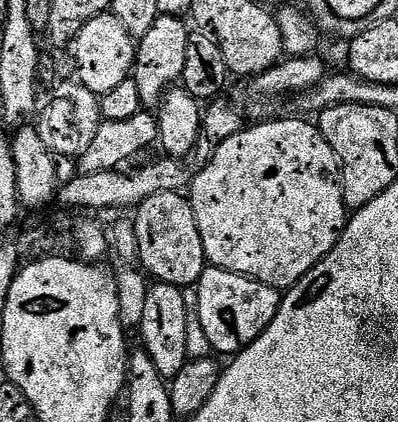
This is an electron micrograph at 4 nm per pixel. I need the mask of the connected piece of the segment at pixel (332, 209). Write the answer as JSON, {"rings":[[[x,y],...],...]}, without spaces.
{"rings":[[[272,117],[267,121],[261,121],[255,125],[249,125],[243,131],[234,133],[234,137],[226,137],[226,141],[215,144],[212,156],[208,164],[200,172],[193,174],[190,179],[190,202],[192,212],[198,225],[198,233],[202,237],[202,249],[204,258],[211,266],[220,267],[223,271],[233,271],[239,275],[245,275],[251,279],[257,279],[259,283],[265,283],[277,289],[293,287],[314,265],[318,265],[334,249],[334,245],[340,240],[344,232],[346,222],[346,208],[344,205],[344,189],[338,178],[338,160],[334,149],[326,141],[326,137],[320,131],[315,122],[307,123],[304,119],[280,119]]]}

